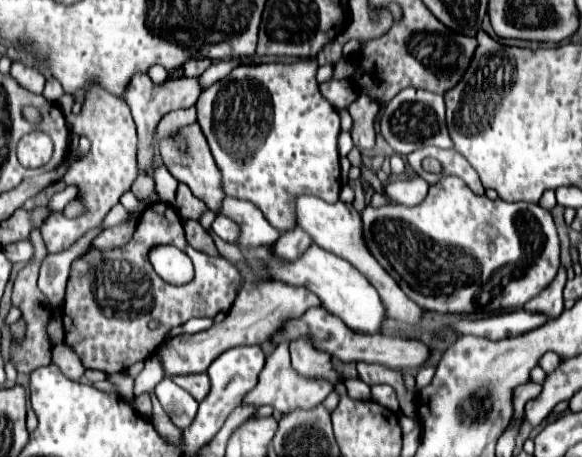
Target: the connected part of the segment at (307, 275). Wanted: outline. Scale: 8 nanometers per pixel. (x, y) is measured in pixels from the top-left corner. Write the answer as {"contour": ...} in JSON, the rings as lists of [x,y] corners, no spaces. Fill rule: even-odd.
{"contour":[[[311,245],[307,249],[307,253],[293,263],[283,263],[277,259],[269,257],[269,247],[255,247],[255,249],[243,249],[243,255],[247,261],[251,261],[251,257],[263,257],[269,263],[271,275],[273,279],[281,279],[293,285],[303,285],[307,289],[311,289],[319,299],[321,305],[343,319],[343,323],[357,331],[357,333],[365,333],[365,335],[375,335],[381,333],[381,325],[387,319],[387,309],[377,293],[377,289],[367,281],[367,277],[363,273],[359,273],[359,269],[355,269],[349,261],[337,257],[335,253],[327,253],[323,247],[319,245]]]}

